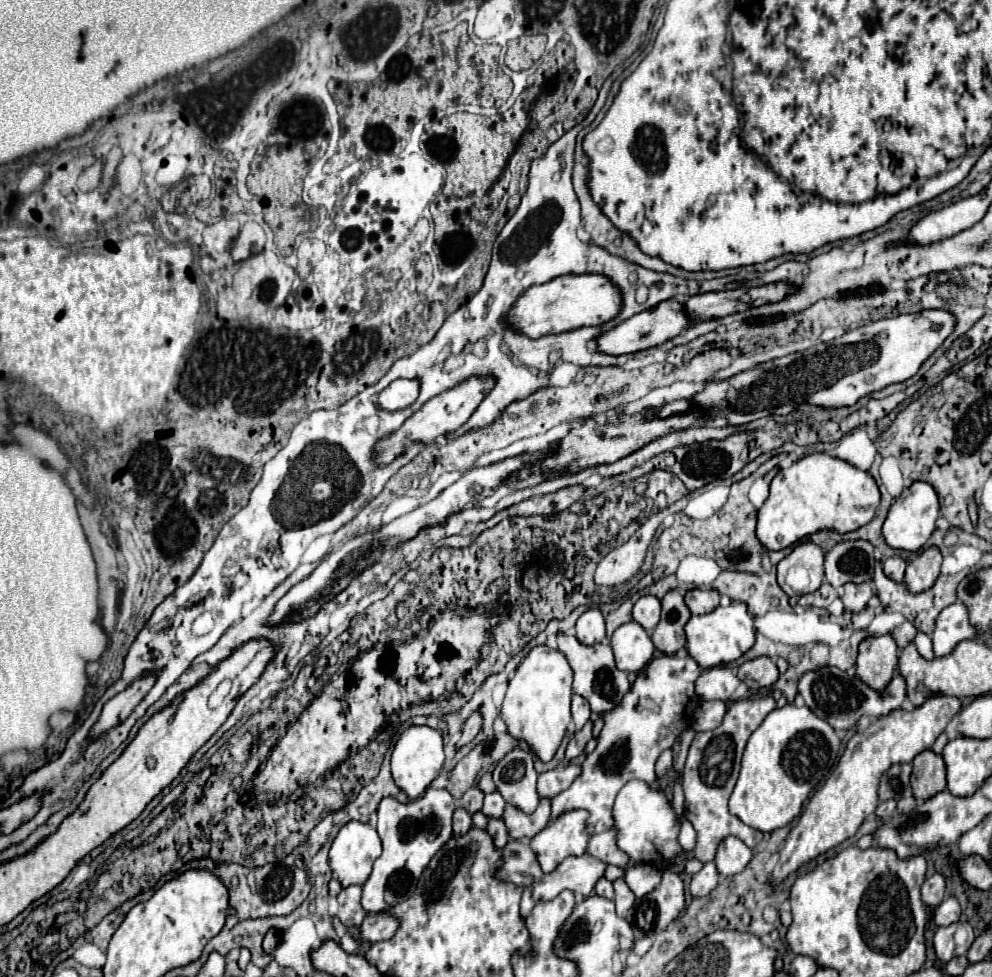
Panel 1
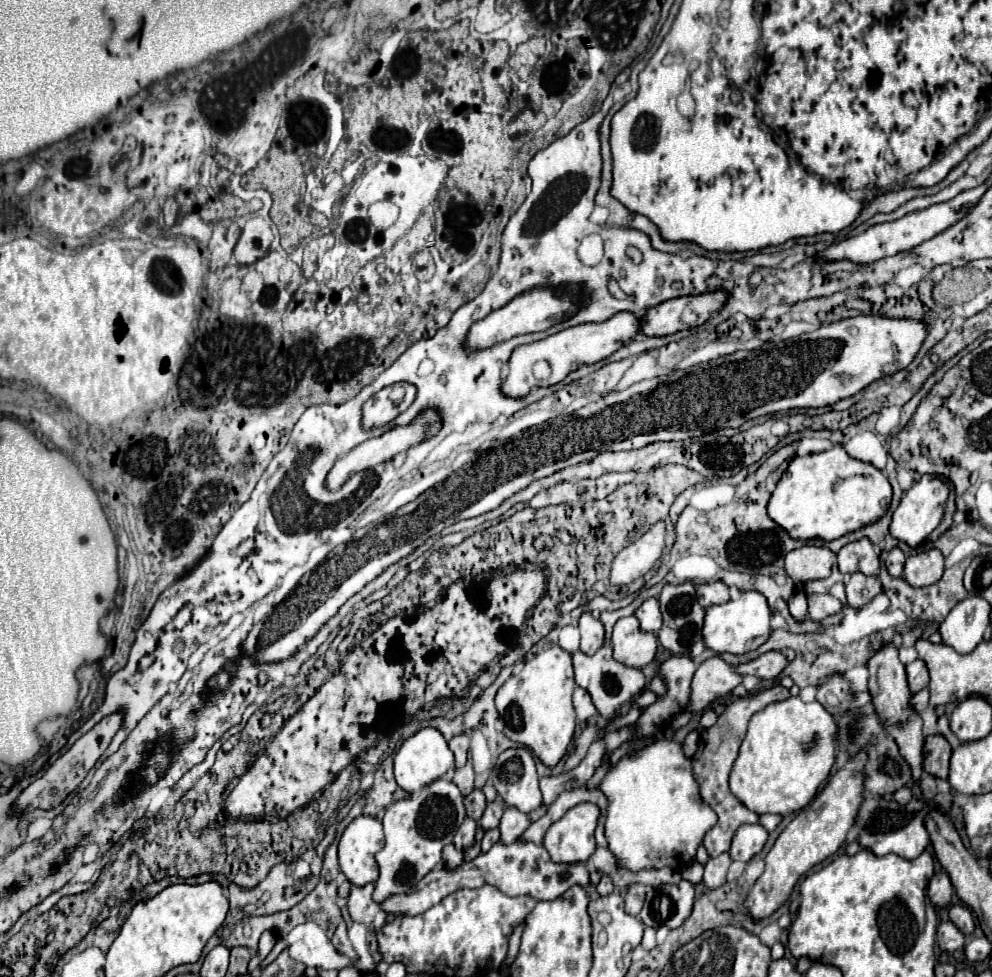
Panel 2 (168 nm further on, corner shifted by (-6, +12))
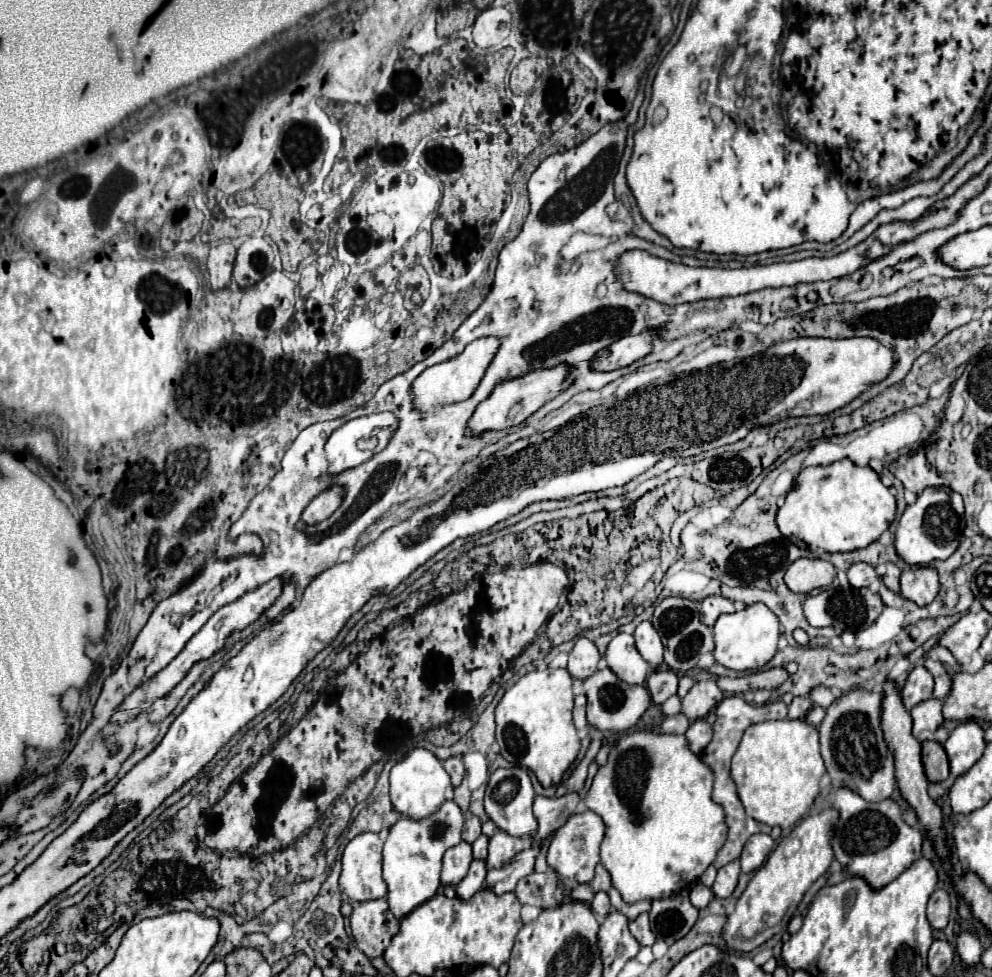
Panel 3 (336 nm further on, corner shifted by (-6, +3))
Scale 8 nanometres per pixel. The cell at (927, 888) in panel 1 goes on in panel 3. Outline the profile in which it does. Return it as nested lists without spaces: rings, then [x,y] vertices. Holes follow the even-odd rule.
[[[938,888],[930,900],[928,900],[928,922],[932,928],[942,930],[948,924],[948,916],[950,916],[950,898],[948,892]]]

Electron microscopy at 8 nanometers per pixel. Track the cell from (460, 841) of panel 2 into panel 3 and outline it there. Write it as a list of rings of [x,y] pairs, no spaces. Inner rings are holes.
[[[460,842],[452,850],[448,850],[442,858],[442,876],[440,882],[444,888],[458,888],[462,878],[468,872],[472,862],[472,846],[468,842]]]

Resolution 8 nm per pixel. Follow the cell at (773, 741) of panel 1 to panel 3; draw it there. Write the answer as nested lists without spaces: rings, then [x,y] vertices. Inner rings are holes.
[[[774,720],[752,724],[732,758],[732,778],[746,814],[768,826],[790,828],[804,818],[820,792],[824,760],[820,756],[818,730],[804,720]]]

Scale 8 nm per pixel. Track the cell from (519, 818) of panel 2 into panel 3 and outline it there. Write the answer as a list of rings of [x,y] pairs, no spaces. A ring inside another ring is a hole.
[[[496,830],[496,836],[492,836],[490,846],[488,846],[488,856],[486,856],[486,868],[500,868],[504,864],[510,864],[516,854],[522,850],[528,850],[532,844],[532,836],[528,838],[512,838],[508,834],[500,834]]]

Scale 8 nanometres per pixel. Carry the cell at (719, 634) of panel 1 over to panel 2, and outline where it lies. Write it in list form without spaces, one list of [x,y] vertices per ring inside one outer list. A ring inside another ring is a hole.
[[[746,591],[740,595],[740,599],[730,599],[724,605],[712,605],[706,609],[702,637],[708,649],[714,653],[734,653],[742,655],[746,651],[758,649],[770,635],[770,607],[766,603],[766,597],[758,591]]]

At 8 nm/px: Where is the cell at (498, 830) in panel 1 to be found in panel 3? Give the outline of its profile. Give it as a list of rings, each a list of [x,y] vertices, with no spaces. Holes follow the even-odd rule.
[[[484,860],[472,862],[466,878],[460,882],[460,886],[456,890],[456,898],[462,902],[470,902],[484,888],[484,874],[486,874]]]

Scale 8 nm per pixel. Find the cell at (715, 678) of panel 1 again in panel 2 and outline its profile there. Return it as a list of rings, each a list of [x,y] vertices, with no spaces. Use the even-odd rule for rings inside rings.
[[[722,657],[706,659],[692,679],[692,697],[688,709],[692,713],[700,713],[708,707],[708,703],[730,693],[740,683],[742,677]]]

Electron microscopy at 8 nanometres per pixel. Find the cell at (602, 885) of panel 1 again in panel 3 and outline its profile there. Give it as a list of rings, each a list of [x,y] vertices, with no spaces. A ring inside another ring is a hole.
[[[598,892],[598,894],[594,896],[594,900],[590,902],[590,906],[592,906],[592,910],[594,910],[598,916],[602,916],[602,918],[606,918],[606,916],[610,914],[610,910],[612,910],[606,892]]]

